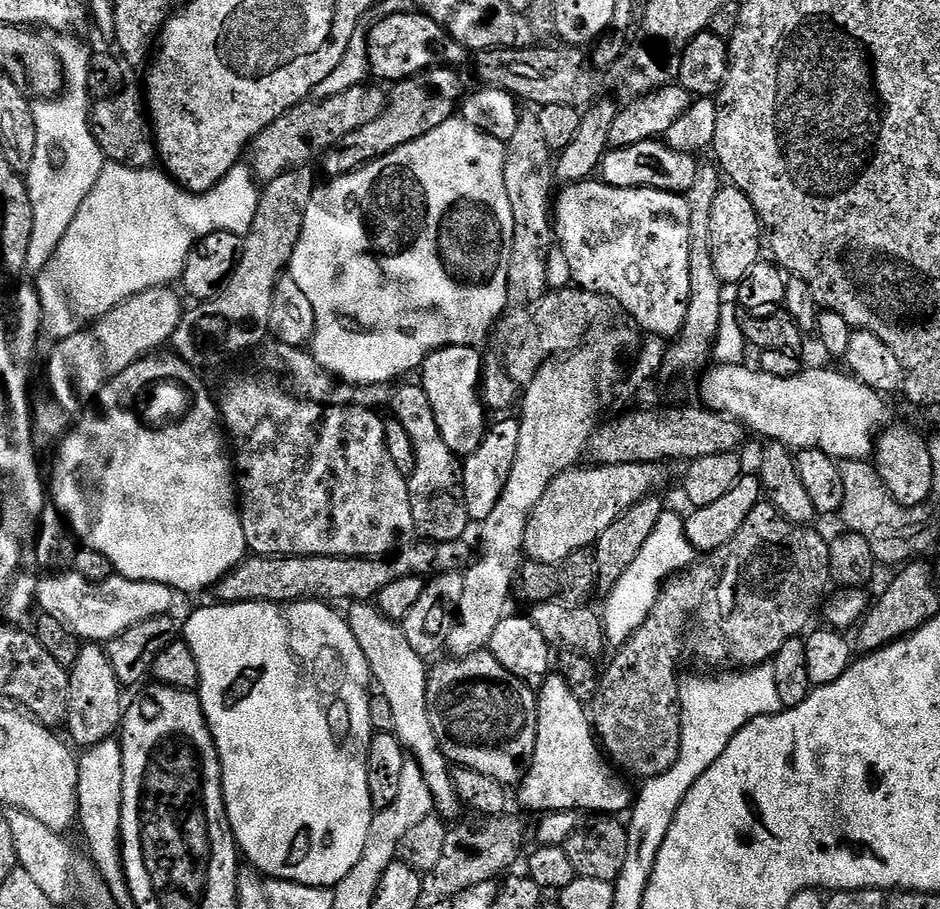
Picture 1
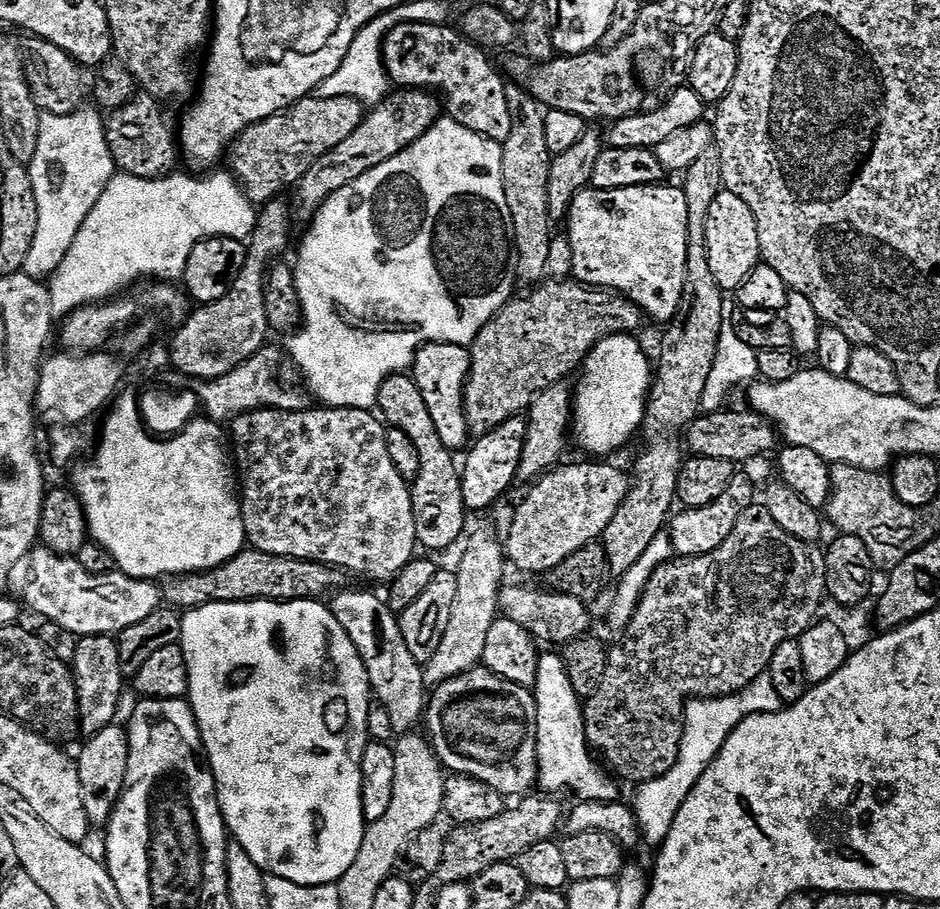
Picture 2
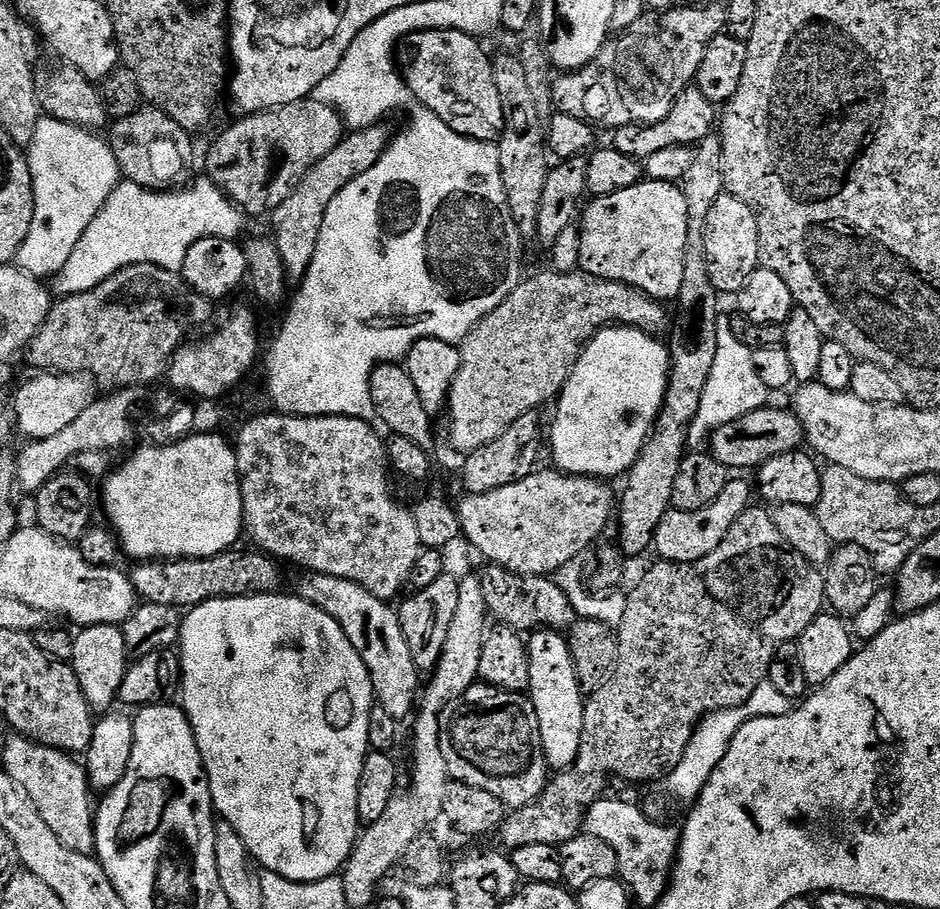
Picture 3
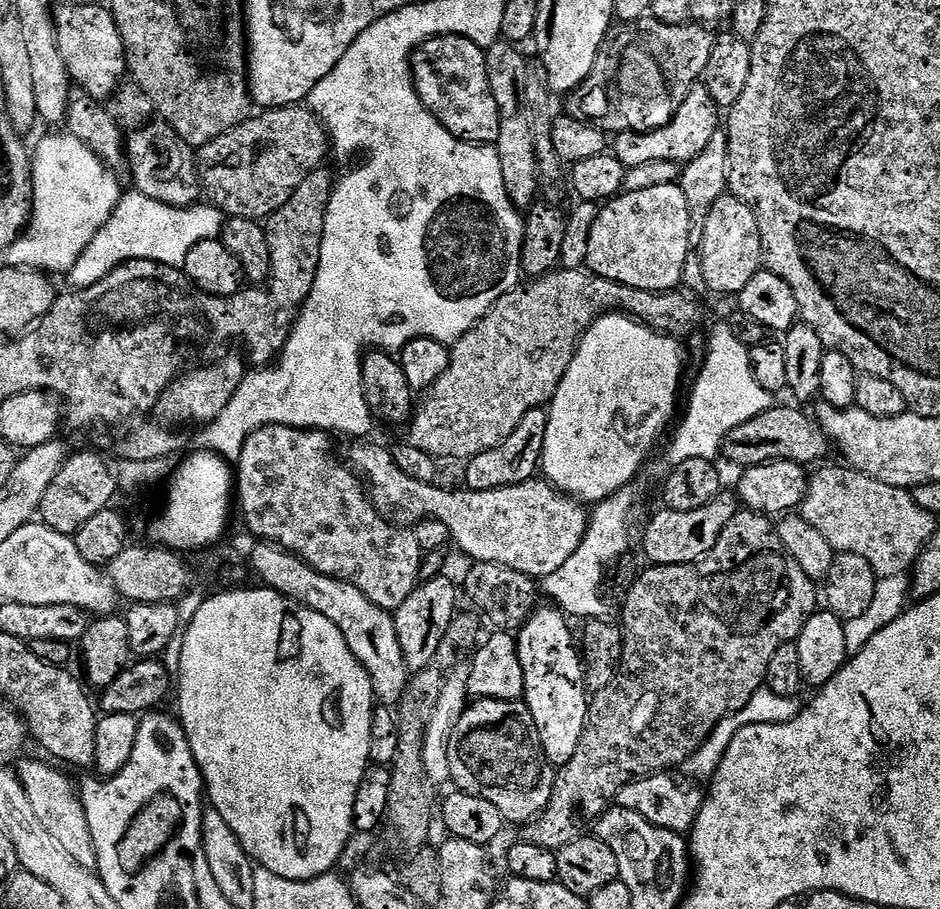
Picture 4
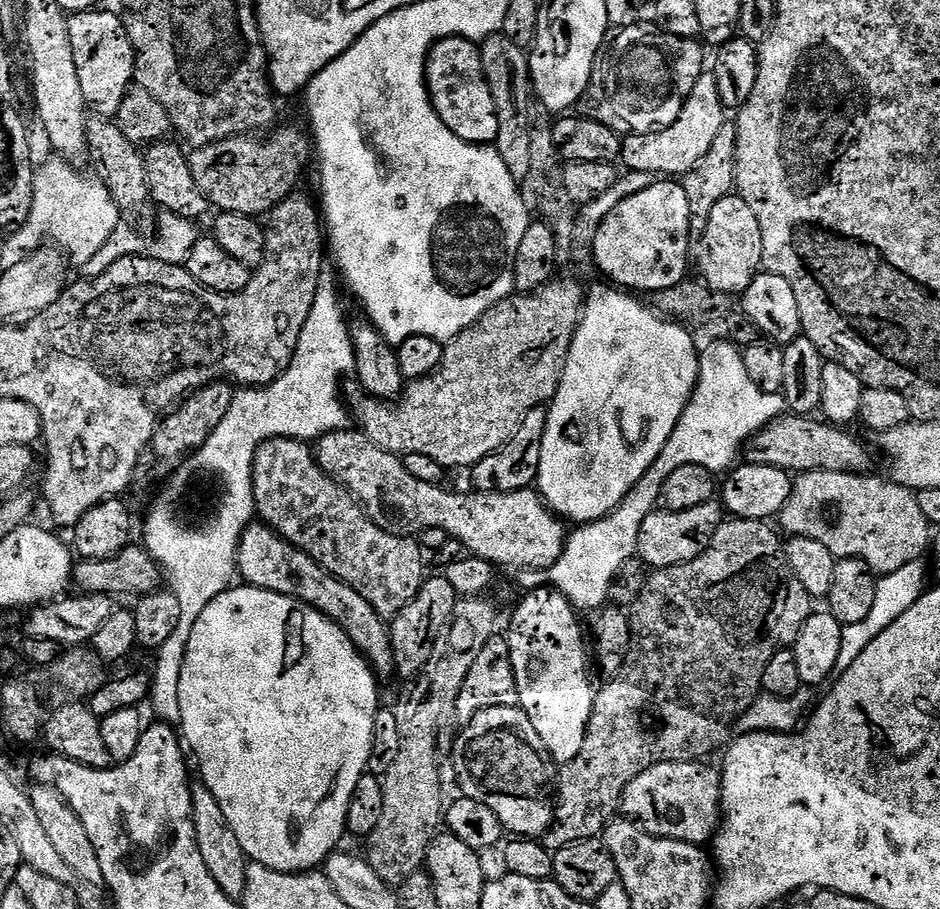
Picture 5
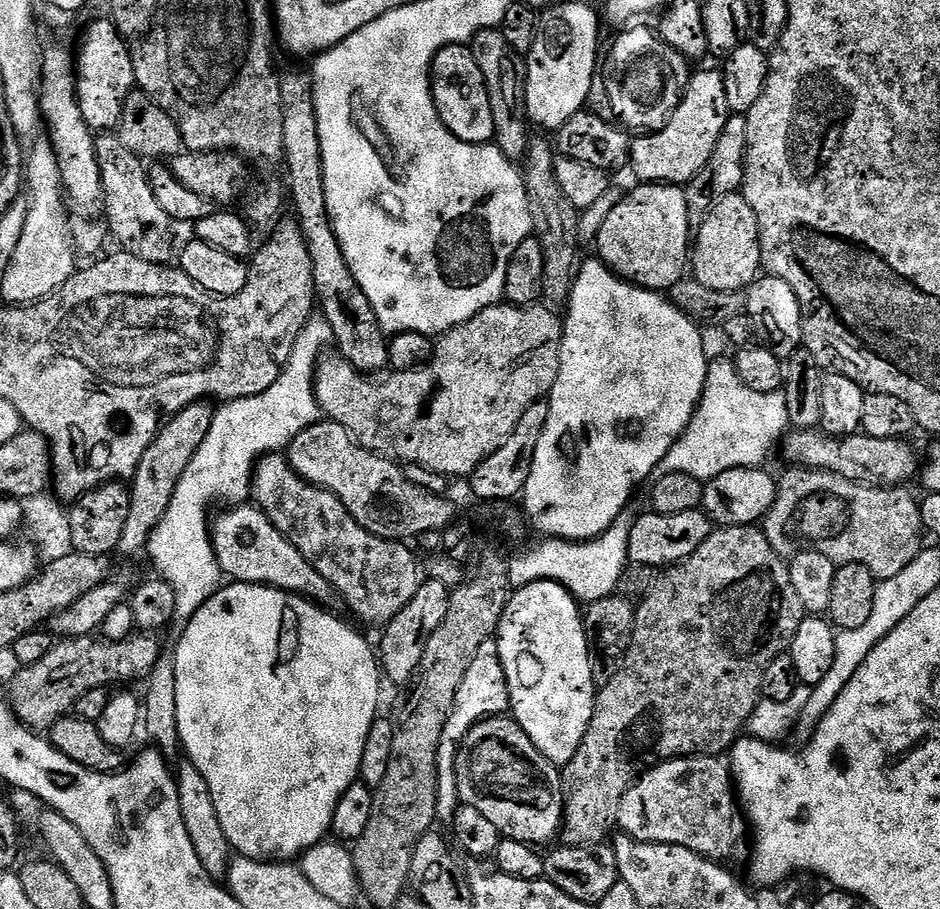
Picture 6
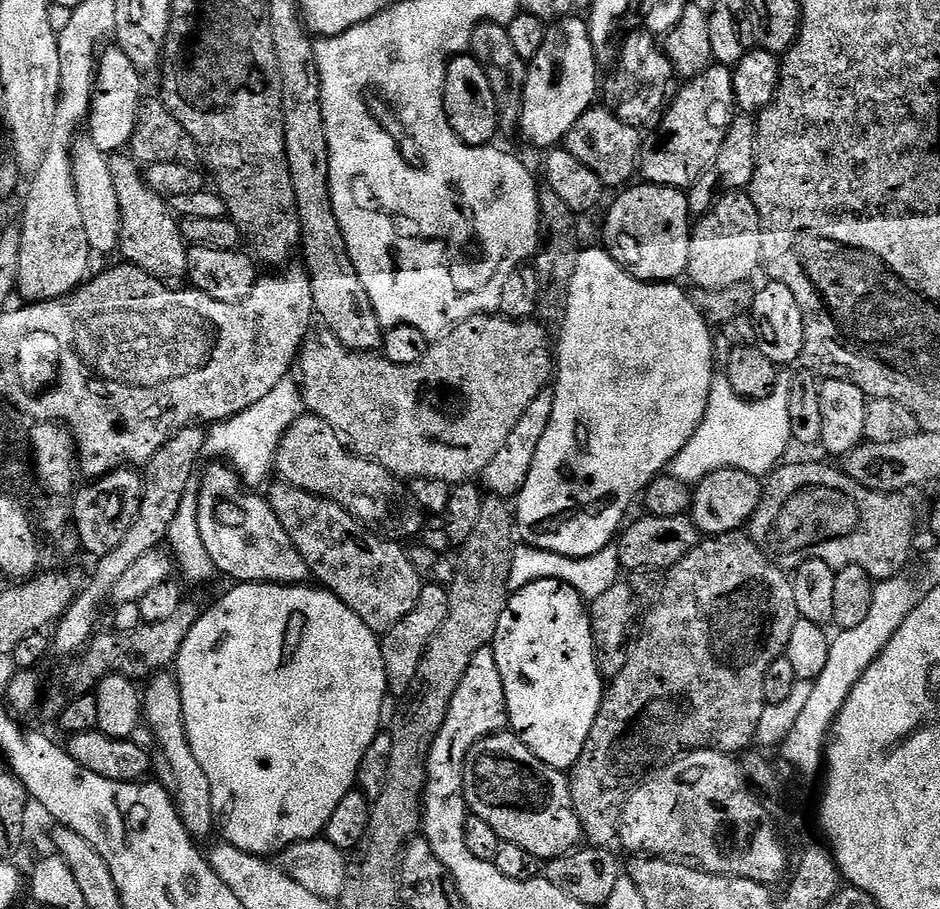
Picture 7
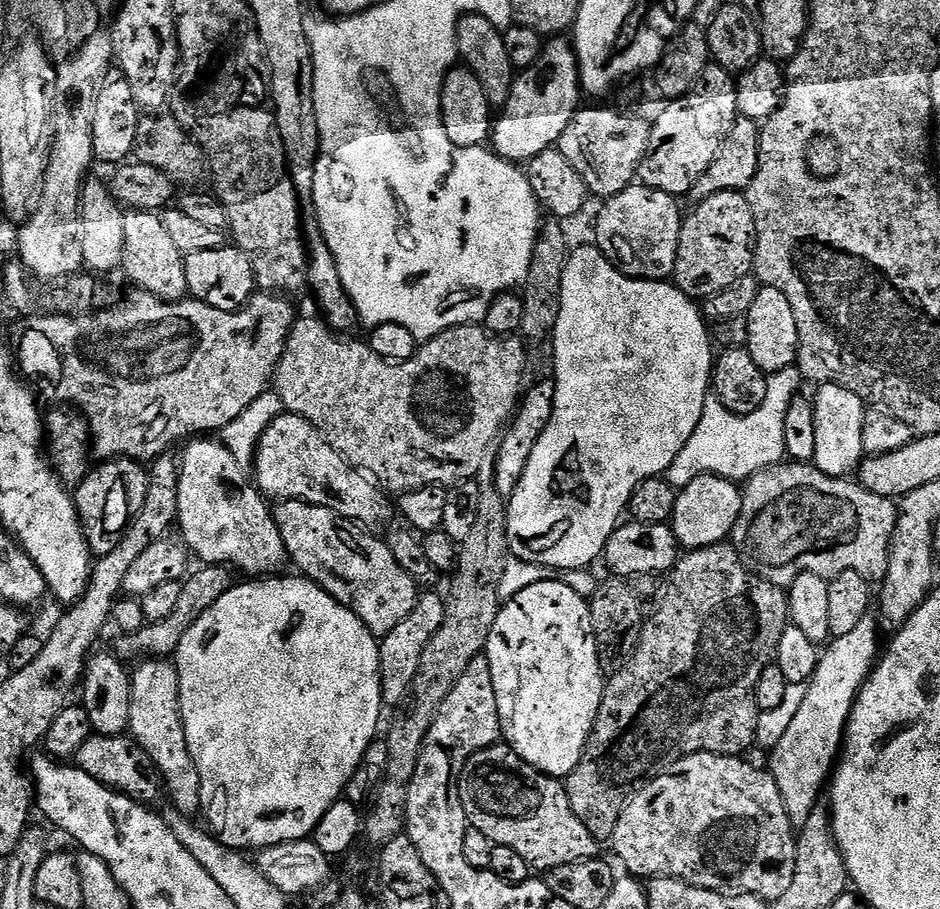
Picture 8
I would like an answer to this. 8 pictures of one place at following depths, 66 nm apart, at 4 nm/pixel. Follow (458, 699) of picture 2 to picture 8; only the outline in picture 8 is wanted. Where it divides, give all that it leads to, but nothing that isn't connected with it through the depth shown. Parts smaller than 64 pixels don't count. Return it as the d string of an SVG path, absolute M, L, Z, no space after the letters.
M507 743L491 744L469 758L460 775L460 801L471 827L482 830L482 834L490 838L493 846L506 846L517 854L522 854L522 858L537 873L546 874L552 868L579 860L594 860L601 855L601 841L596 840L574 814L567 787L557 777L546 776L518 758L518 754Z

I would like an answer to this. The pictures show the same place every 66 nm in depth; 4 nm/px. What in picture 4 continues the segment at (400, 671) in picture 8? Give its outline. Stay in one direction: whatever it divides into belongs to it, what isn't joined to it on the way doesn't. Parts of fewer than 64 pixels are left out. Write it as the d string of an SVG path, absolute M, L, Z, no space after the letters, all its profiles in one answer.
M441 574L433 580L425 580L417 584L416 588L402 602L402 606L396 609L396 629L398 630L398 642L402 646L402 654L406 658L406 666L409 673L421 672L423 668L432 667L432 659L438 654L438 646L442 646L442 638L446 630L452 625L452 621L458 615L456 609L456 592L458 596L458 584Z

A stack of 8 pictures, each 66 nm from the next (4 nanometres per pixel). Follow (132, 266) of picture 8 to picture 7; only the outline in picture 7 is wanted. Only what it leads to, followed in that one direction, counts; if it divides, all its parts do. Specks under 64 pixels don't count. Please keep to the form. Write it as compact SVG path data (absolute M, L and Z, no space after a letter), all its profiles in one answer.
M116 154L108 160L114 178L114 190L120 207L120 243L118 252L127 263L141 268L158 280L172 282L175 276L183 277L188 270L189 245L182 237L178 220L169 205L146 185L141 165L128 154Z

